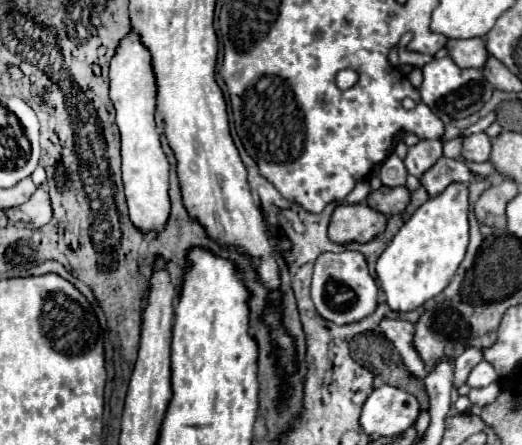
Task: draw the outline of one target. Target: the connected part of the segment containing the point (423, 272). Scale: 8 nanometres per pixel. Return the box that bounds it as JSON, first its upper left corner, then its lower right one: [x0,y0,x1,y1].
[377,182,469,312]

